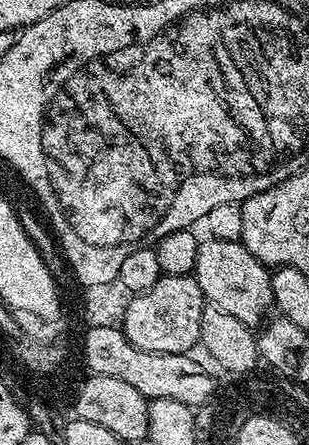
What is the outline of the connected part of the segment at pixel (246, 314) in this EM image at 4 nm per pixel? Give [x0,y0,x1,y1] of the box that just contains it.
[192,239,273,329]

